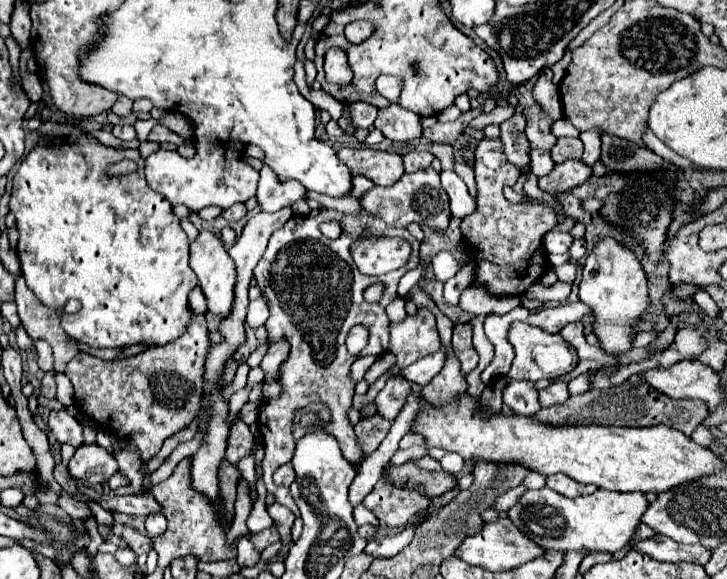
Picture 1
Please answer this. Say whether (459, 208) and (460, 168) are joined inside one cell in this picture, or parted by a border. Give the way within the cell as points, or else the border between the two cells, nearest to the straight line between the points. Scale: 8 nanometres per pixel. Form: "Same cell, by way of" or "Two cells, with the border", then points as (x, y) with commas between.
Two cells, with the border (454, 170), (467, 184), (470, 195), (477, 200)

